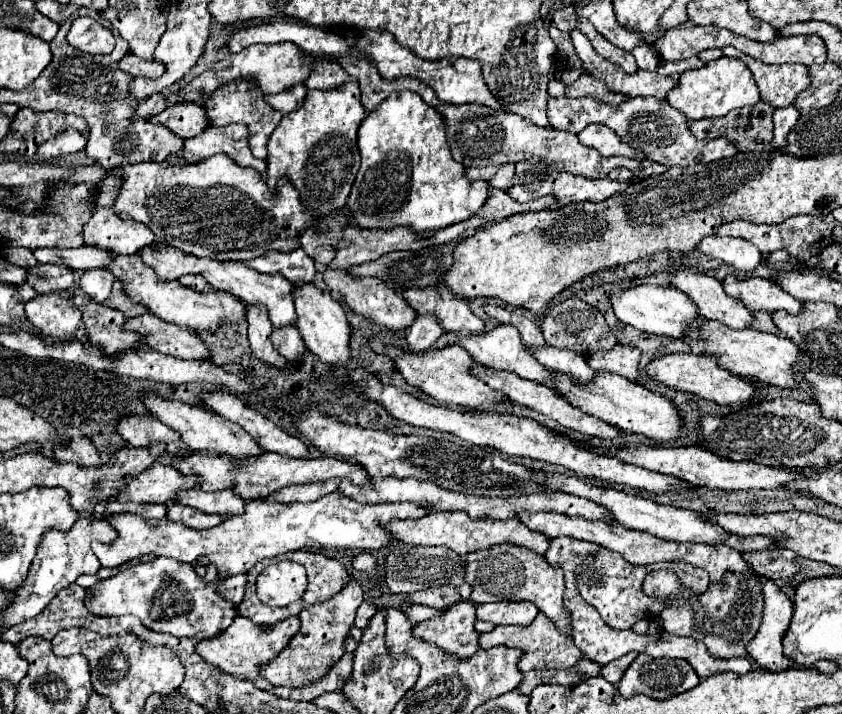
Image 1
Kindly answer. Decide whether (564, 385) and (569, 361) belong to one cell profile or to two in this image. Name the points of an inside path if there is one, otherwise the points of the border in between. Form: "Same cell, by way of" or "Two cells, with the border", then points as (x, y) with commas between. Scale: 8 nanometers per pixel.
Two cells, with the border (550, 370), (567, 373), (583, 384), (589, 384), (595, 377), (596, 371)

